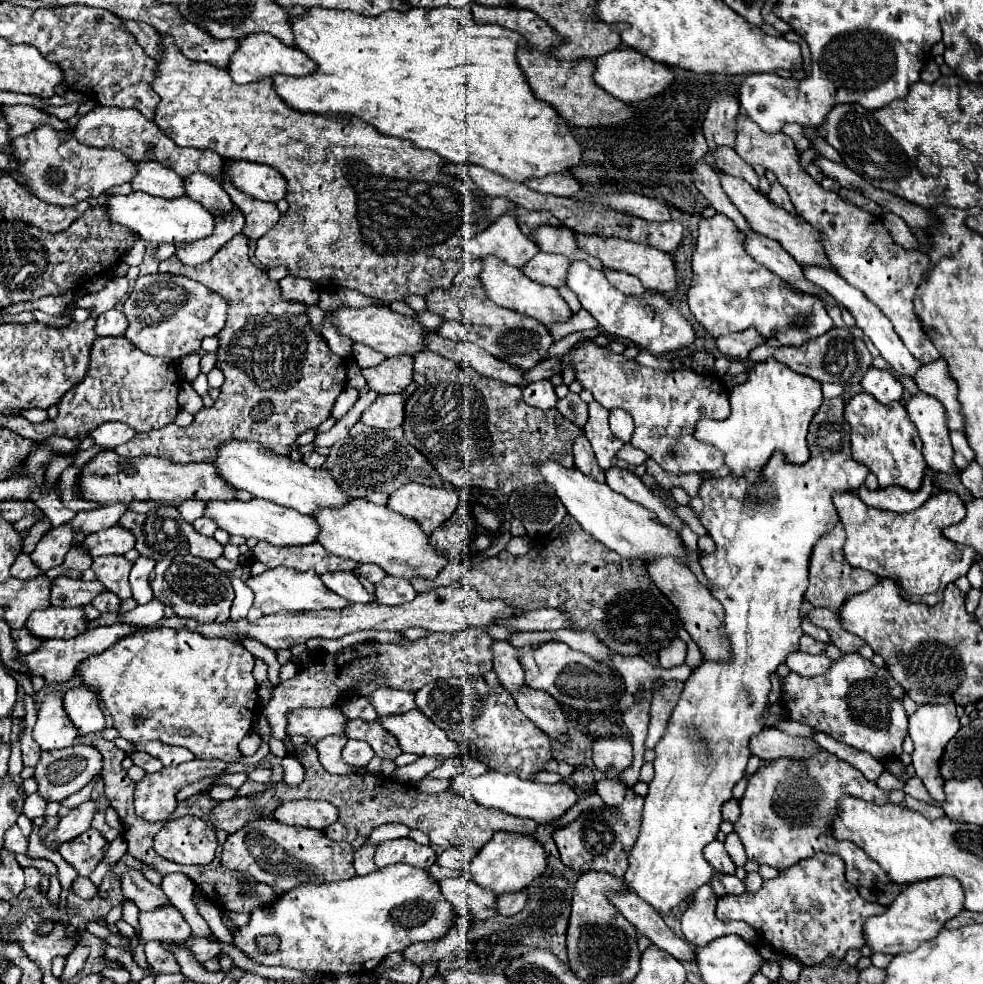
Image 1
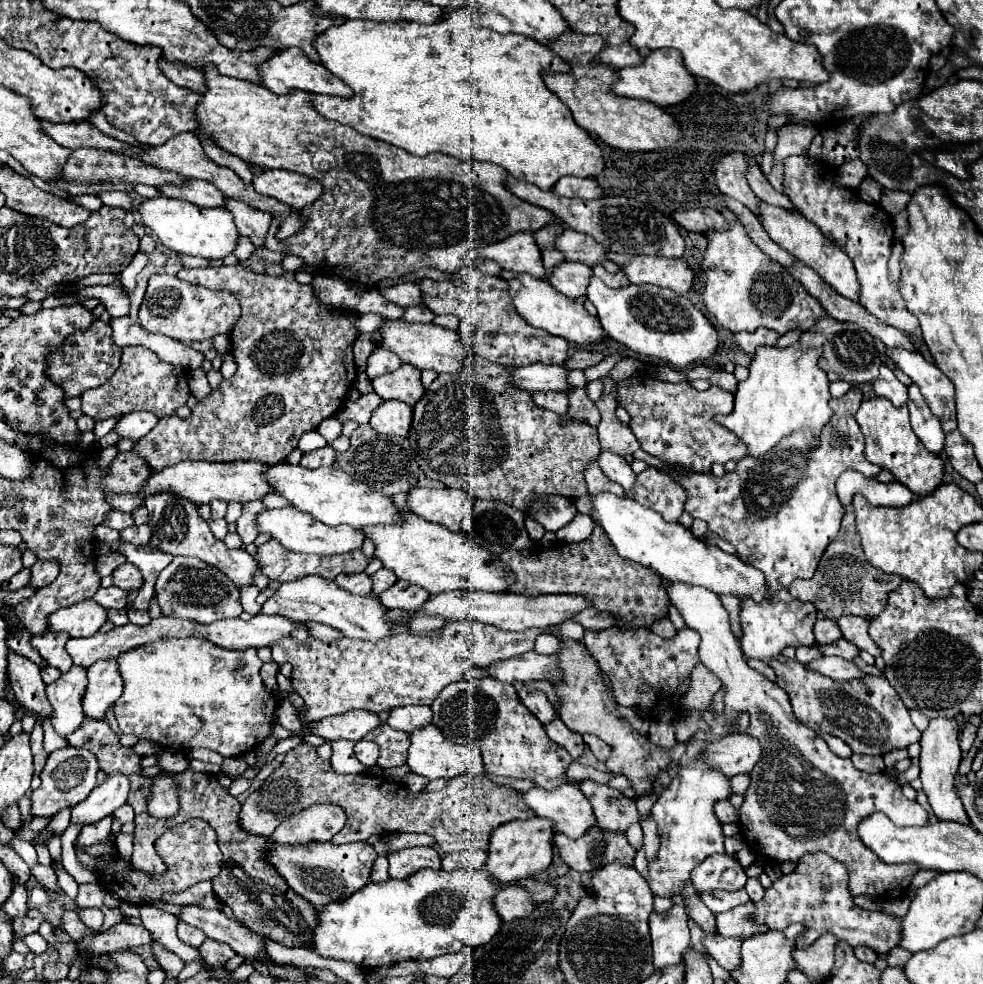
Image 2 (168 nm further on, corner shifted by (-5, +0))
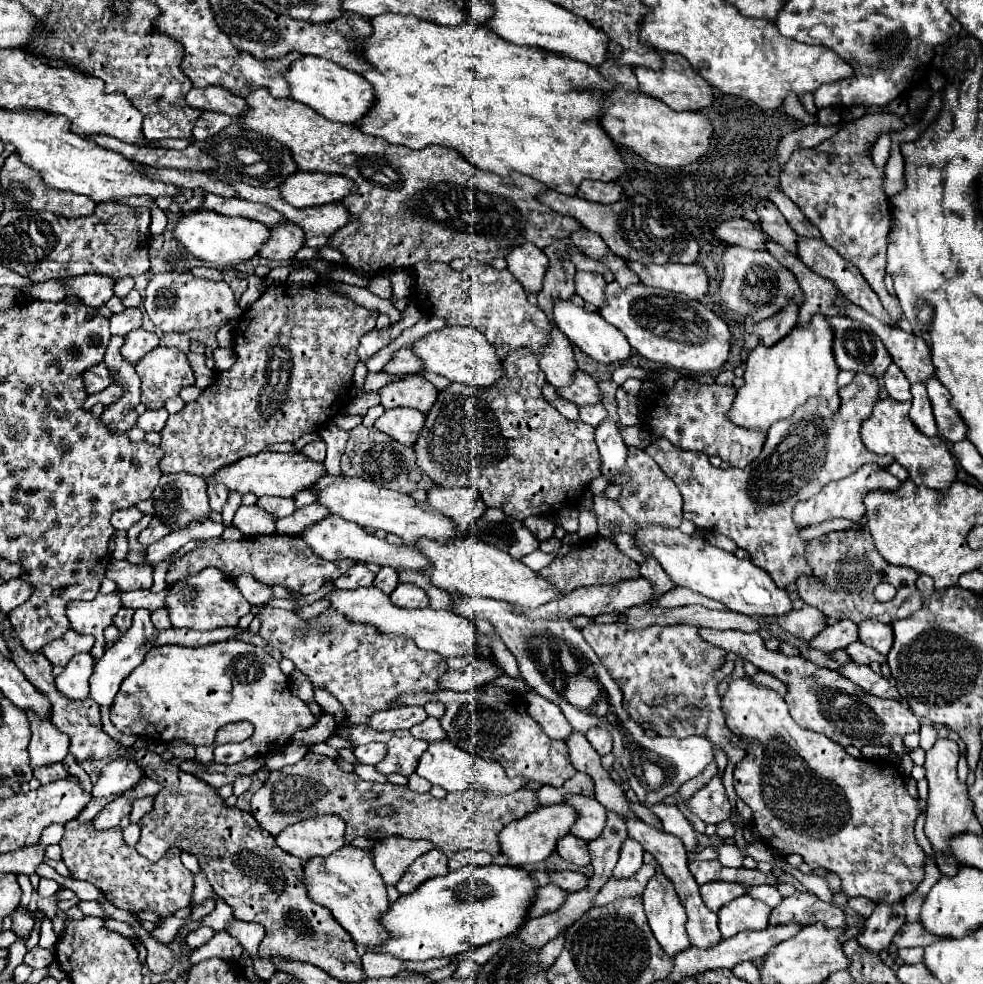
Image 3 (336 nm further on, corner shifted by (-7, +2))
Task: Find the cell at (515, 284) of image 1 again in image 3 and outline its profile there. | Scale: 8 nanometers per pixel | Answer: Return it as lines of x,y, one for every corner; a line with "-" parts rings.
556,300
554,302
554,320
556,320
556,326
560,328
560,332
566,334
566,338
574,346
578,346
586,356
590,356
592,360
596,360
600,364
614,364
614,362
622,362
632,356
632,346
626,342
626,338
620,334
620,330
606,324
598,312
588,312
586,308
574,306
570,300

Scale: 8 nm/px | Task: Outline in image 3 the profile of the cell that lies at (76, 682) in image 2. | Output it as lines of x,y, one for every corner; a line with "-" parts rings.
74,654
64,666
64,672
56,678
56,688
74,700
88,698
88,678
92,676
94,658
92,654

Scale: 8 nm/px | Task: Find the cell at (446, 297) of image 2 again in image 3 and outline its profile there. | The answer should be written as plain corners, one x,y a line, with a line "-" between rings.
424,260
414,266
414,274
414,296
424,314
444,318
448,326
470,326
480,330
496,348
500,358
504,358
510,350
526,346
540,354
542,370
552,386
564,388
572,384
572,376
578,370
572,344
558,328
550,326
546,314
538,306
528,302
526,292
508,270
496,270
482,262
472,262
464,270
454,270
448,264

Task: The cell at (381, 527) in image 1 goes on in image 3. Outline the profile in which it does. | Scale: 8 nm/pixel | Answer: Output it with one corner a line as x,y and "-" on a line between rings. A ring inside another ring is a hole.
422,538
422,542
416,546
430,558
432,566
426,572
426,576
436,588
442,588
446,592
458,590
460,594
466,596
490,596
494,600
506,600
510,604
524,606
524,608
538,608
542,604
562,598
562,592
556,590
548,580
532,572
520,560
510,558
510,554
486,542
460,538
442,546
438,542
428,542
426,538
-
472,546
476,546
476,550

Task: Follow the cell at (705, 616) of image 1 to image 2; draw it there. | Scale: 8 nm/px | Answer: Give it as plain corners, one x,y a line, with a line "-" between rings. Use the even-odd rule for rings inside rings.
670,582
666,592
686,626
700,634
700,662
726,686
724,704
728,716
748,712
750,728
746,734
764,740
764,756
750,772
752,784
746,790
740,808
740,830
750,850
778,864
798,862
810,852
826,852
848,868
852,896
886,896
888,900
904,896
904,890
908,890
918,868
912,868
912,864
884,864
860,844
856,828
862,816
878,810
890,820
896,820
896,824
926,826
928,812
918,802
908,800
902,794
902,788
886,774
866,774
856,770
850,758
836,756
814,730
796,720
786,692
746,664
740,640
730,628
728,610
714,592
686,582
-
782,828
792,828
794,836

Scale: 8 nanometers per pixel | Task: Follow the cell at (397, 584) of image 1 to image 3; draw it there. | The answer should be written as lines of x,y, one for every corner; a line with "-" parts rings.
400,584
392,594
390,600
394,606
400,608
426,608
430,604
426,592
414,584

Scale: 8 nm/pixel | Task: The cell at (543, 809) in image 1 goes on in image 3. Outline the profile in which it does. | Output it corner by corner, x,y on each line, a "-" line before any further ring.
566,796
566,804
574,806
578,812
578,820
570,830
574,836
590,842
598,838
606,826
606,808
596,802
596,798
582,796

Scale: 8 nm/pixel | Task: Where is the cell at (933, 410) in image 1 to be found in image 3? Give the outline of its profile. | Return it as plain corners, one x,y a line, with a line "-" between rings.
912,384
912,408
910,408
910,418
918,426
918,430
926,436
936,436
936,422
930,406
930,398
926,394
924,384

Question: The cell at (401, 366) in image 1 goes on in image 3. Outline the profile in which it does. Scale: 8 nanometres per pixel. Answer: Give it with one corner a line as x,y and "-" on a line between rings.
412,374
400,382
380,388
378,394
380,394
380,404
386,410
406,406
426,414
436,402
438,390
422,374

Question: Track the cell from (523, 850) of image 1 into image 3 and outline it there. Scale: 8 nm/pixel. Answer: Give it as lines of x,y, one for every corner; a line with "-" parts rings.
560,802
560,804
540,806
534,812
520,818
518,822
512,822
510,826
506,826
506,830
502,830
502,834
500,834
502,854
506,856
510,866
524,866
524,864
542,862
556,850
558,838
562,838
570,832
576,818
578,818
578,814
574,812
574,808
570,804

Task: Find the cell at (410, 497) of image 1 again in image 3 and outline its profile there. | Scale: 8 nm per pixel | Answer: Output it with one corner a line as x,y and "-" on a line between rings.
432,488
428,492
428,504
450,516
456,524
460,532
466,532
470,528
470,524
478,518
482,518
482,514
486,512
486,504
482,500
482,496
474,490
474,488

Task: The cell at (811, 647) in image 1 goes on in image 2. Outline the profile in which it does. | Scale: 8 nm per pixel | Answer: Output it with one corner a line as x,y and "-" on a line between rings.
840,638
840,640
832,642
832,644
818,644
816,648
824,656
842,656
846,660
852,660
854,656
858,656
858,650
852,648
852,644
848,640
844,640
844,638

